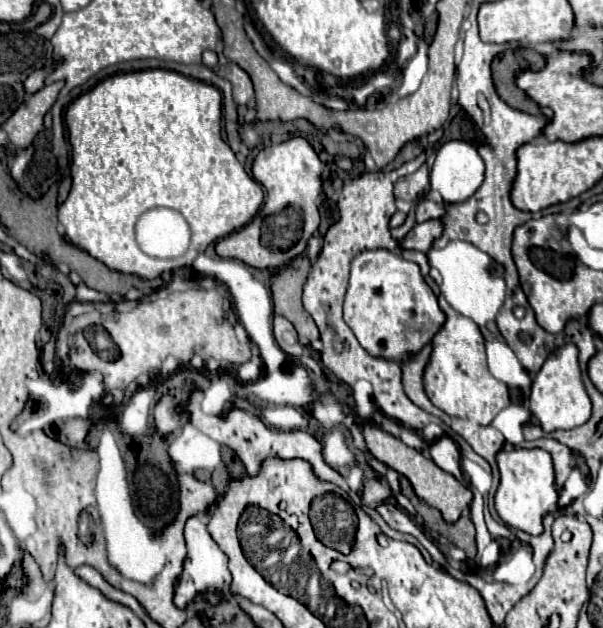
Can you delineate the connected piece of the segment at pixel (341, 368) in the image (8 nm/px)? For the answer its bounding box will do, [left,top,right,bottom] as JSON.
[317,321,491,469]

